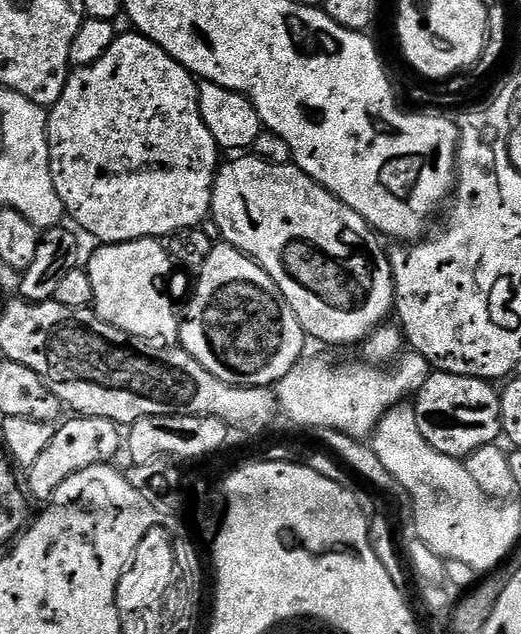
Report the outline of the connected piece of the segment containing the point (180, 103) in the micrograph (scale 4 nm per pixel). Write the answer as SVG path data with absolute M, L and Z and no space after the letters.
M133 31L117 37L110 51L102 55L102 59L98 59L93 65L69 72L68 82L58 103L51 105L48 113L48 146L54 191L58 191L58 199L62 199L65 214L69 218L73 217L90 236L97 237L97 242L117 245L127 241L141 241L147 237L163 239L183 229L203 226L204 220L209 220L212 211L212 186L222 158L219 157L221 154L214 135L210 135L200 114L200 87L197 78L142 33Z

